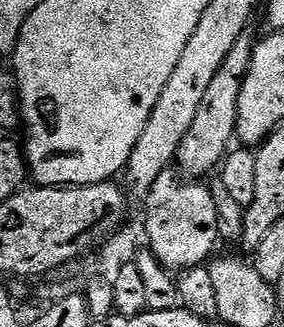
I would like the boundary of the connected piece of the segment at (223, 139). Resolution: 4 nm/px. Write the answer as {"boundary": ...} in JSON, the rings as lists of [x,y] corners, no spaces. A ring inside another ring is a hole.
{"boundary":[[[250,33],[241,35],[237,44],[233,44],[229,56],[221,60],[221,68],[217,68],[217,76],[209,84],[209,89],[201,99],[197,108],[197,117],[193,120],[193,128],[189,128],[189,136],[179,149],[177,166],[184,175],[199,180],[216,169],[232,149],[237,128],[237,96],[241,96],[241,84],[245,84],[245,76],[249,72],[251,57],[255,51],[256,39]]]}

